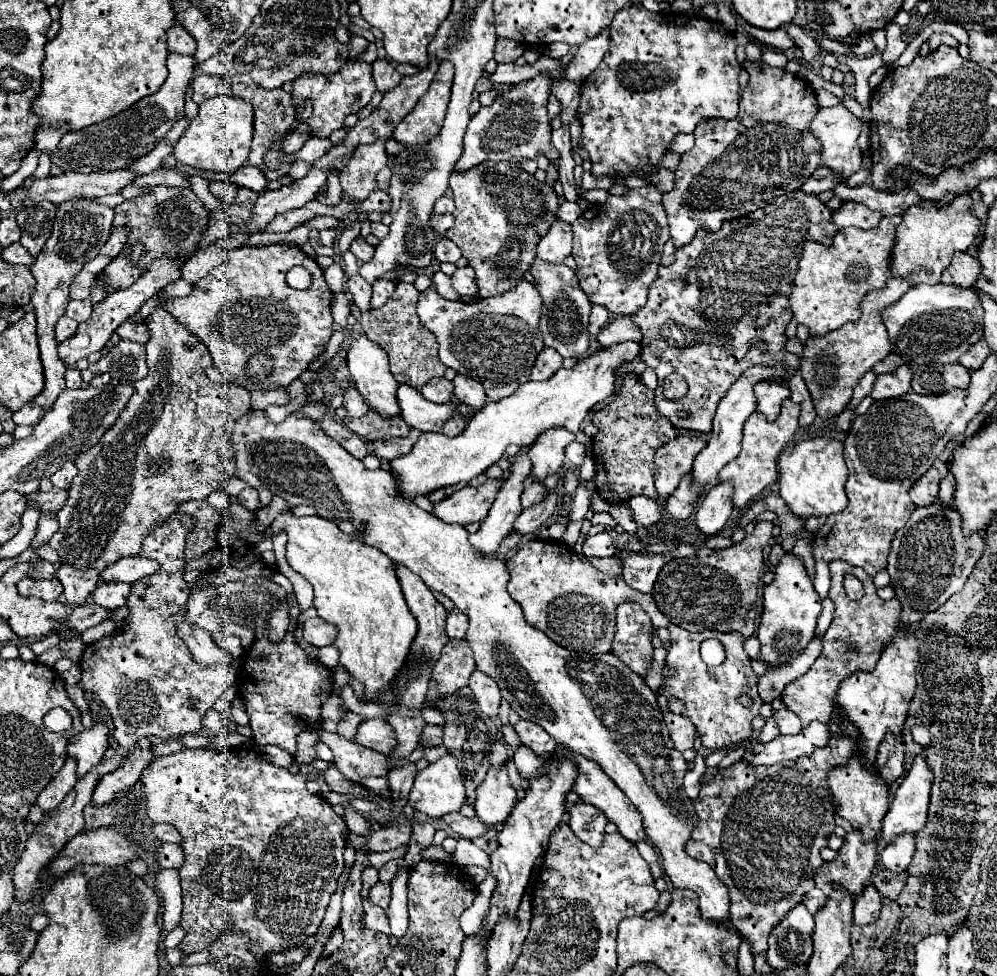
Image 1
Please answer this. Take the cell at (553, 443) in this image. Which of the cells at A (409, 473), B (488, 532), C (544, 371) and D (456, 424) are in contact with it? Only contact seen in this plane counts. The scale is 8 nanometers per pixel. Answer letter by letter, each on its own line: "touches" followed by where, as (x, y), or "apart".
A: touches (553, 427)
B: touches (529, 460)
C: apart
D: apart

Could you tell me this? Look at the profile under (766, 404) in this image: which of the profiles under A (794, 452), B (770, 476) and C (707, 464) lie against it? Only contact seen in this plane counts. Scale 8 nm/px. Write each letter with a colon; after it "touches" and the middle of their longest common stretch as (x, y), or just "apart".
A: apart
B: touches (778, 414)
C: touches (754, 392)

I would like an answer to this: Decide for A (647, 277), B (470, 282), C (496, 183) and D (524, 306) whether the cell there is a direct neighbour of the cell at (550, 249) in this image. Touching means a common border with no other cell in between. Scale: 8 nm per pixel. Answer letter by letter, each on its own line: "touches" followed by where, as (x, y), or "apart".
A: touches (572, 240)
B: apart
C: touches (544, 235)
D: apart

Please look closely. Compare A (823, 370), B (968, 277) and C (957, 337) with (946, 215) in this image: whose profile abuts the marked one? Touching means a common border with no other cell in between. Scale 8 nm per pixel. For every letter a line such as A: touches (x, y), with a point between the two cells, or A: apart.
A: touches (905, 278)
B: touches (950, 262)
C: touches (927, 283)

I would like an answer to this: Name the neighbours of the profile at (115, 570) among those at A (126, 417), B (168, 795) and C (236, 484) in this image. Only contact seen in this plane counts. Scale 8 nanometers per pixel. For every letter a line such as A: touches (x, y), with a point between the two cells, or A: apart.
A: touches (114, 562)
B: apart
C: apart

